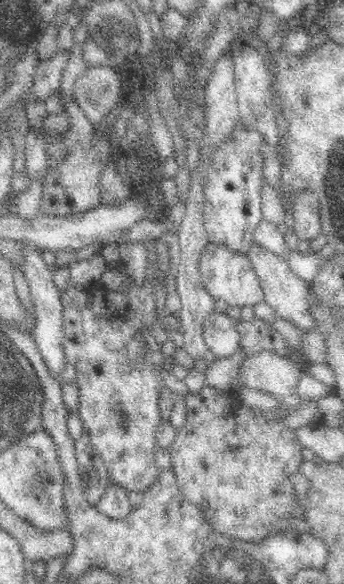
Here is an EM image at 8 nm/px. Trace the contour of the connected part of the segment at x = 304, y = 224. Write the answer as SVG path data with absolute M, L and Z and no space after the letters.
M312 190L301 191L295 196L293 219L292 230L299 240L311 242L322 234L320 208Z

